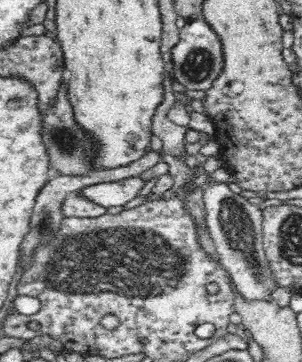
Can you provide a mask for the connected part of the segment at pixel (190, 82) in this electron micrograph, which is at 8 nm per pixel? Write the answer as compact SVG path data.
M205 20L187 21L180 29L179 43L170 52L173 62L171 75L177 83L184 85L185 89L195 89L195 91L209 89L223 69L223 50L219 36Z

